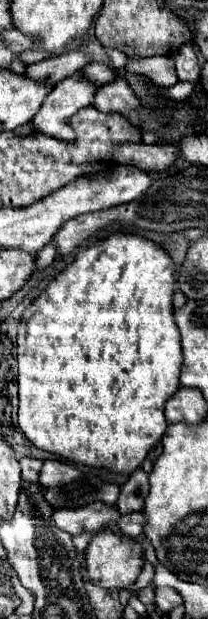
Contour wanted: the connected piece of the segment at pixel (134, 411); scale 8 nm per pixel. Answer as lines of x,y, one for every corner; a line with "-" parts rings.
115,231
107,239
97,241
83,249
71,265
67,265
55,279
47,285
47,289
25,309
23,319
19,323
17,344
17,386
19,399
19,427
25,437
39,449
57,453
73,463
83,463
91,467
107,467
115,473
133,473
149,449
161,439
167,429
163,405
173,397
179,389
179,369
181,369
181,345
177,335
177,325
173,323
173,293
175,293
175,263
171,255
155,241
149,241
137,233
121,233

